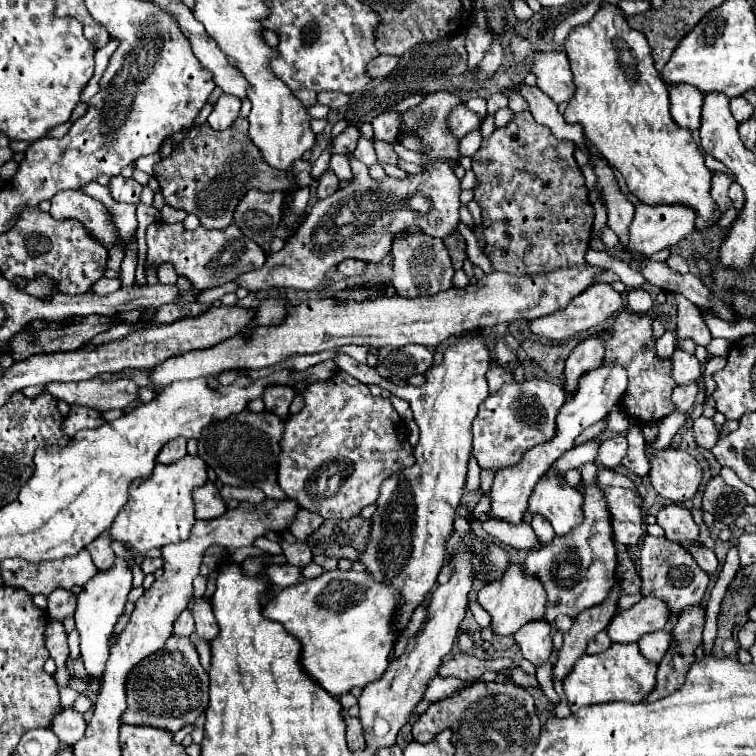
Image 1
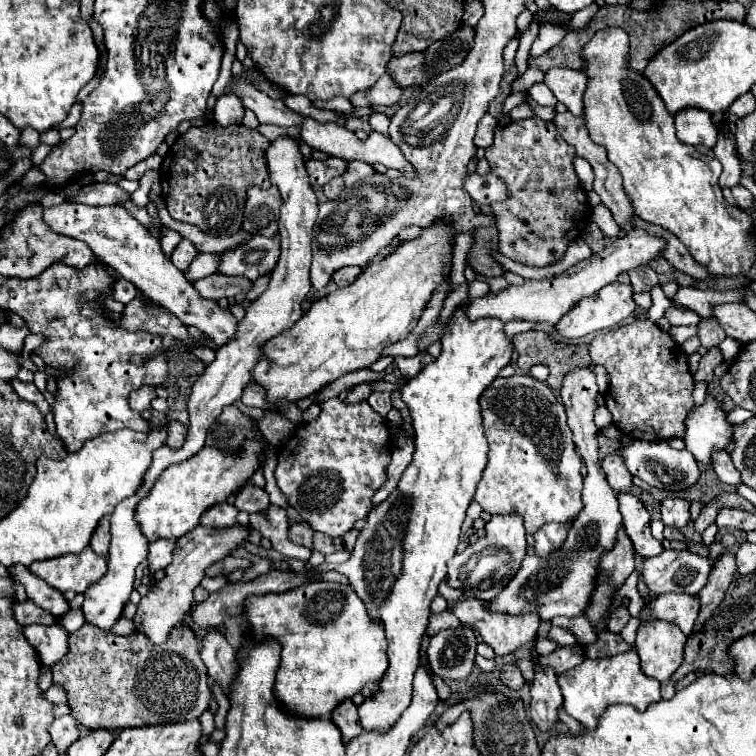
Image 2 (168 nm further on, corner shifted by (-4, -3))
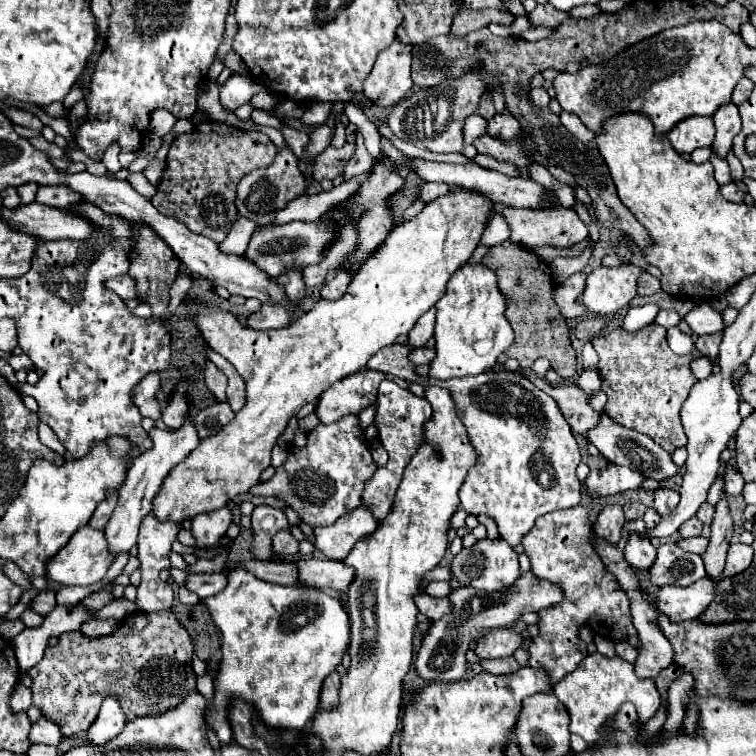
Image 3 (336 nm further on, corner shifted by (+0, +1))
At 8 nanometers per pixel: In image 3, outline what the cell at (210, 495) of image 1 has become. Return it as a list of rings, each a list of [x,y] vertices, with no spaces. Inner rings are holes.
[[[228,506],[198,514],[198,518],[192,520],[192,534],[196,536],[196,546],[214,546],[228,530],[232,522],[232,510]]]

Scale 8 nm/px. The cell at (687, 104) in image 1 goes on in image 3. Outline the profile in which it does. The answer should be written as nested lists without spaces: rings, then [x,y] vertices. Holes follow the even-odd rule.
[[[710,116],[706,118],[686,118],[684,122],[678,122],[670,132],[668,138],[674,148],[678,148],[680,154],[690,154],[696,148],[712,146],[714,140],[714,122]]]

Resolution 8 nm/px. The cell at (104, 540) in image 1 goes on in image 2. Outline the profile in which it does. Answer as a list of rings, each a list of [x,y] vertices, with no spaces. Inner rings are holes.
[[[102,518],[102,522],[98,522],[98,530],[94,530],[94,538],[90,538],[90,548],[100,556],[108,556],[108,546],[110,546],[110,518]]]

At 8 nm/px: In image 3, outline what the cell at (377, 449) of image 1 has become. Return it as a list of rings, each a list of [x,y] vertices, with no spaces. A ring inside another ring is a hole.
[[[348,414],[338,422],[318,424],[310,430],[304,448],[290,446],[286,462],[276,468],[276,474],[268,482],[262,484],[266,484],[270,496],[290,504],[308,526],[330,526],[342,514],[362,504],[364,486],[374,476],[376,468],[358,414]]]

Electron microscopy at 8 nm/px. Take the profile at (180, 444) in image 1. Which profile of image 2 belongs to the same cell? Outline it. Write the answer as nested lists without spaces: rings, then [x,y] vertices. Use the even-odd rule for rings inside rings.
[[[168,420],[168,426],[166,426],[166,432],[168,432],[168,438],[166,438],[166,444],[170,448],[180,448],[184,438],[186,438],[186,426],[178,420]]]

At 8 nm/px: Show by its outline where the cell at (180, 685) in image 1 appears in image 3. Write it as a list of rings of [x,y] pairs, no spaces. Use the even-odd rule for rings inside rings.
[[[172,610],[150,614],[134,612],[108,636],[90,638],[80,630],[66,632],[58,636],[58,644],[48,646],[44,658],[28,670],[34,682],[34,706],[56,722],[64,736],[76,736],[88,730],[84,724],[90,724],[100,708],[96,696],[102,700],[108,696],[118,698],[128,716],[160,714],[176,708],[196,690],[192,654],[192,638]]]

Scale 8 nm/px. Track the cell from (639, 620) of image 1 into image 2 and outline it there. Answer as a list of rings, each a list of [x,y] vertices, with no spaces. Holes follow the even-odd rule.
[[[664,594],[650,602],[650,618],[668,620],[676,624],[686,636],[692,634],[698,610],[698,596],[690,594]]]

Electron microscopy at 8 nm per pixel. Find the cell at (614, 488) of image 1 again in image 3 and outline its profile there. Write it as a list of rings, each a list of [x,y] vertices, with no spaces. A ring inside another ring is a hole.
[[[638,532],[628,534],[628,542],[626,542],[626,548],[624,548],[624,558],[626,558],[626,562],[630,562],[632,568],[648,570],[654,564],[656,554],[658,552],[656,552],[654,544],[650,542],[650,538],[640,536]]]

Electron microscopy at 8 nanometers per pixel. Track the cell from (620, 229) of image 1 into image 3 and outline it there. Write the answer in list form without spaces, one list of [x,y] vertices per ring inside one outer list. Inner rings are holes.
[[[562,112],[562,114],[560,114],[560,122],[562,122],[576,138],[580,138],[580,140],[584,140],[584,138],[588,136],[588,128],[580,122],[580,118],[578,118],[576,114],[572,114],[572,112]]]

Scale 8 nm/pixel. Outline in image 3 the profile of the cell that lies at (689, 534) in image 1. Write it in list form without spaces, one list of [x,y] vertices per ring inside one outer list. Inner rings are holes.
[[[658,488],[654,492],[654,508],[660,516],[668,516],[676,510],[680,502],[680,494],[676,490],[668,490],[668,488]]]

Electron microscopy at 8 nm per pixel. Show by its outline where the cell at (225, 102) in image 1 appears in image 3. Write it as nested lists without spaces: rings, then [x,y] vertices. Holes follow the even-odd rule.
[[[232,74],[226,84],[220,86],[220,104],[226,112],[236,112],[242,104],[250,102],[262,90],[262,84],[254,82],[250,74],[238,76]]]

